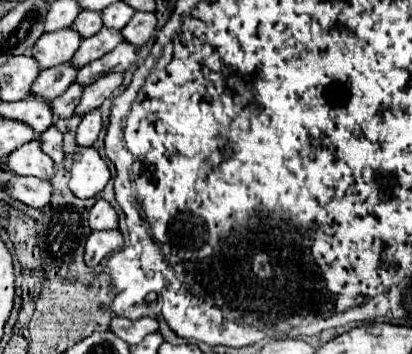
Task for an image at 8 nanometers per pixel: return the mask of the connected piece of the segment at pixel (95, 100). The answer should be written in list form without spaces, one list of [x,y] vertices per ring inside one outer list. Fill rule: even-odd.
[[[102,75],[102,79],[96,79],[94,83],[90,83],[90,87],[84,89],[82,99],[74,113],[84,115],[84,113],[100,107],[106,99],[110,99],[114,95],[116,89],[122,87],[122,81],[124,81],[124,75]]]

